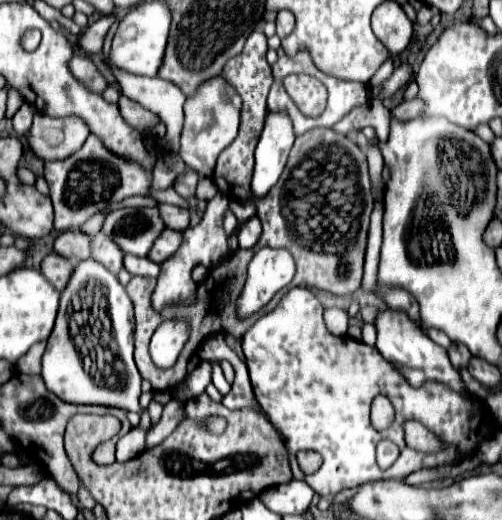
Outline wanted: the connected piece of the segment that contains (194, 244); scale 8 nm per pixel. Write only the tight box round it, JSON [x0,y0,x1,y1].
[151,194,228,312]

